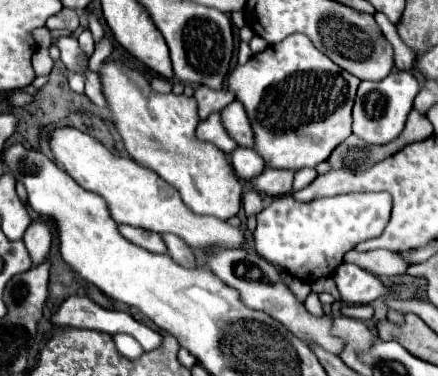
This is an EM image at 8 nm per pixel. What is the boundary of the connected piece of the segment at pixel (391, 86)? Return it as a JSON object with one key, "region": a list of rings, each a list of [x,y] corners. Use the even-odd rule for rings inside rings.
{"region":[[[392,71],[386,79],[374,83],[374,81],[362,81],[360,87],[358,87],[358,95],[356,95],[356,103],[354,103],[354,133],[358,137],[362,137],[364,141],[372,143],[372,145],[384,145],[384,143],[390,143],[392,139],[396,139],[402,129],[404,129],[404,123],[406,123],[406,117],[412,109],[412,103],[414,103],[414,97],[416,93],[420,91],[420,83],[418,79],[414,77],[414,73],[410,71]]]}

